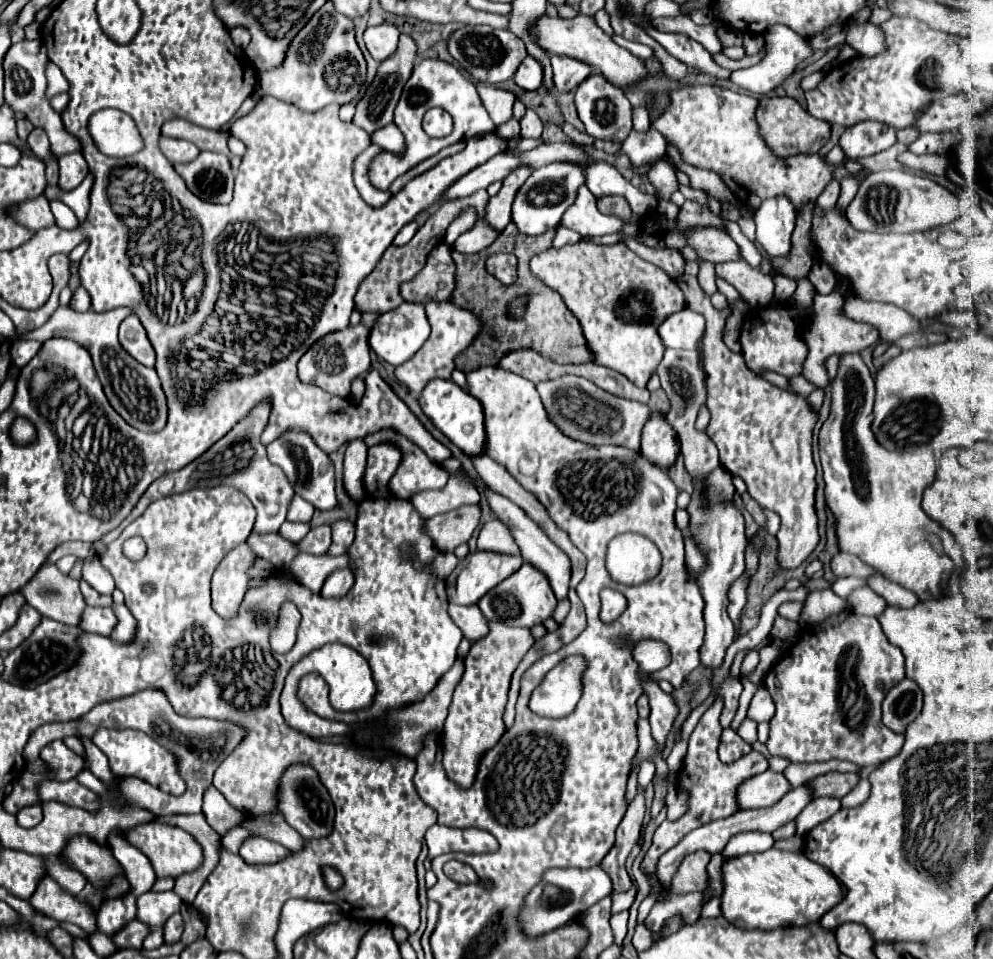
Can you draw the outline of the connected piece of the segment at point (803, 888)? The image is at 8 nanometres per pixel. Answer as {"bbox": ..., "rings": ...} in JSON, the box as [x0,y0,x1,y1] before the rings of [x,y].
{"bbox":[722,848,844,930],"rings":[[[776,848],[728,858],[722,866],[722,884],[722,916],[746,930],[804,926],[820,920],[844,898],[844,886],[828,868],[808,860],[804,854]]]}

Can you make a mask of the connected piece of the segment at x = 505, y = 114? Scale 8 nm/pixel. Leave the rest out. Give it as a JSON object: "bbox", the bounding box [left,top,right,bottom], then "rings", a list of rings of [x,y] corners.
{"bbox":[476,82,516,127],"rings":[[[478,82],[476,88],[495,127],[506,124],[506,120],[512,118],[512,106],[516,100],[514,94],[494,88],[494,86],[486,86],[482,82]]]}

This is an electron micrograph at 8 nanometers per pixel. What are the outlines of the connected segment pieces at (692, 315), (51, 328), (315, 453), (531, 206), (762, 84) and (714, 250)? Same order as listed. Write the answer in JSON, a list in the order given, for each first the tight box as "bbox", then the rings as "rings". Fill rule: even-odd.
[{"bbox":[658,308,704,350],"rings":[[[684,308],[682,312],[670,314],[660,326],[658,336],[666,350],[696,350],[698,340],[704,334],[704,316]]]},{"bbox":[22,306,168,432],"rings":[[[60,306],[44,326],[24,334],[22,338],[24,340],[38,340],[38,342],[44,342],[44,340],[56,338],[56,336],[76,340],[80,346],[84,346],[90,352],[90,356],[94,360],[94,368],[98,372],[98,378],[104,386],[104,392],[106,392],[112,408],[130,426],[134,426],[142,432],[160,432],[168,420],[168,408],[164,402],[166,396],[164,396],[162,384],[154,372],[146,374],[146,368],[142,368],[142,370],[136,368],[138,366],[136,360],[132,356],[128,356],[128,352],[118,342],[118,326],[128,314],[130,314],[130,308],[116,308],[110,312],[98,314],[92,310],[90,312],[76,312],[68,306]]]},{"bbox":[268,430,336,510],"rings":[[[290,430],[284,432],[278,440],[268,444],[268,460],[276,466],[280,466],[290,484],[294,486],[296,494],[314,504],[318,510],[330,510],[336,504],[336,494],[334,494],[334,466],[324,450],[320,450],[314,440],[310,440],[308,432],[298,432]]]},{"bbox":[512,164,584,236],"rings":[[[548,164],[540,170],[534,170],[522,184],[512,204],[512,222],[516,224],[518,232],[526,236],[538,236],[550,228],[556,228],[566,208],[574,202],[578,186],[582,186],[584,182],[584,170],[574,164]]]},{"bbox":[732,24,816,94],"rings":[[[774,24],[764,32],[764,44],[766,44],[766,54],[758,64],[740,69],[732,74],[732,80],[735,79],[734,84],[752,94],[768,94],[768,92],[776,90],[780,84],[784,84],[786,78],[790,78],[794,74],[794,70],[800,64],[804,64],[806,60],[810,60],[816,54],[816,50],[812,50],[804,38],[800,38],[794,30],[786,30],[782,24]]]},{"bbox":[682,226,740,264],"rings":[[[694,226],[694,228],[684,228],[682,234],[686,236],[686,244],[696,250],[700,260],[720,264],[740,258],[736,242],[724,230],[710,226]]]}]

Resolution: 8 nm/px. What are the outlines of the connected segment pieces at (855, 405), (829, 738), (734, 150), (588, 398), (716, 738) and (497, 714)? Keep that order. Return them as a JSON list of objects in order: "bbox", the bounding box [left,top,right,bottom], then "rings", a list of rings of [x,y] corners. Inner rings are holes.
[{"bbox":[820,352,964,600],"rings":[[[860,352],[840,354],[838,374],[832,380],[832,406],[830,416],[820,428],[820,460],[824,470],[824,496],[828,508],[838,516],[838,540],[840,548],[856,554],[872,566],[880,576],[890,582],[896,582],[908,590],[914,590],[920,600],[938,598],[946,594],[942,582],[948,580],[952,570],[964,566],[962,548],[938,522],[930,520],[920,508],[922,490],[934,480],[936,458],[932,452],[908,454],[908,452],[888,452],[882,448],[870,430],[872,422],[872,402],[874,402],[874,378],[870,368],[864,364]]]},{"bbox":[764,612,904,766],"rings":[[[838,612],[838,614],[832,614],[830,618],[826,618],[822,624],[816,624],[816,626],[804,630],[798,636],[798,640],[784,652],[782,660],[768,672],[768,676],[764,680],[764,686],[768,688],[768,692],[772,694],[772,700],[776,704],[776,714],[770,720],[770,736],[768,736],[768,742],[766,742],[770,754],[772,756],[786,756],[792,762],[824,762],[824,760],[838,758],[838,760],[854,762],[856,766],[878,766],[884,760],[896,756],[898,750],[904,744],[904,736],[890,732],[890,728],[886,728],[882,724],[882,700],[886,696],[886,690],[890,686],[898,684],[902,678],[904,678],[904,654],[902,654],[900,648],[896,648],[888,642],[888,638],[884,636],[884,632],[880,628],[880,622],[874,616],[854,616],[854,614],[848,614],[848,612]]]},{"bbox":[652,86,834,212],"rings":[[[690,86],[672,92],[670,98],[672,104],[652,128],[662,132],[664,138],[678,148],[686,164],[716,172],[750,210],[756,210],[766,198],[786,196],[798,212],[804,204],[816,202],[822,190],[832,182],[834,168],[820,154],[776,158],[774,152],[766,148],[762,134],[758,132],[758,122],[754,120],[758,108],[756,98],[718,86]],[[734,184],[738,186],[734,188]]]},{"bbox":[536,376,648,448],"rings":[[[560,376],[556,380],[536,384],[536,390],[542,398],[542,404],[548,412],[548,418],[570,438],[602,446],[618,444],[626,448],[640,448],[640,432],[648,420],[648,406],[634,400],[618,398],[604,392],[596,384],[580,376]]]},{"bbox":[642,698,768,870],"rings":[[[716,698],[716,702],[706,710],[706,714],[700,718],[696,730],[692,732],[690,736],[690,744],[688,744],[688,754],[686,754],[686,768],[680,772],[680,784],[690,792],[690,808],[688,812],[676,820],[676,822],[670,822],[670,820],[664,820],[658,830],[654,832],[654,840],[652,840],[652,846],[648,850],[648,854],[644,856],[644,862],[642,862],[642,870],[654,870],[656,868],[656,862],[658,858],[670,850],[672,846],[676,846],[682,836],[686,836],[688,832],[692,832],[694,828],[700,828],[712,820],[718,820],[718,818],[726,818],[726,816],[732,816],[738,806],[736,806],[736,800],[734,800],[734,794],[736,794],[736,786],[742,784],[744,780],[768,770],[768,760],[752,750],[750,754],[742,756],[740,760],[732,762],[732,764],[724,764],[720,758],[718,758],[718,744],[720,744],[720,736],[722,736],[722,728],[718,724],[718,712],[722,710],[722,700]]]},{"bbox":[442,622,536,788],"rings":[[[488,622],[490,632],[484,640],[476,640],[466,656],[466,672],[456,686],[452,696],[450,712],[444,722],[442,730],[442,748],[444,758],[442,766],[446,778],[458,784],[460,788],[470,788],[476,776],[480,756],[492,748],[498,738],[504,734],[504,706],[506,706],[506,692],[510,686],[510,676],[516,670],[518,662],[536,642],[528,628],[508,628],[506,624]]]}]

